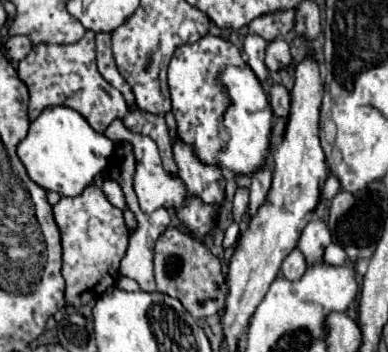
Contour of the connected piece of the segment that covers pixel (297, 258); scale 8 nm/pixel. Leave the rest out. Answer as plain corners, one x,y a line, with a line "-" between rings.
296,247
296,249
284,259
284,263
282,263
282,275
284,275
286,279
290,279
290,281
298,281
298,279
304,275
306,267
308,267
306,257
304,257
302,251
298,251
298,247

